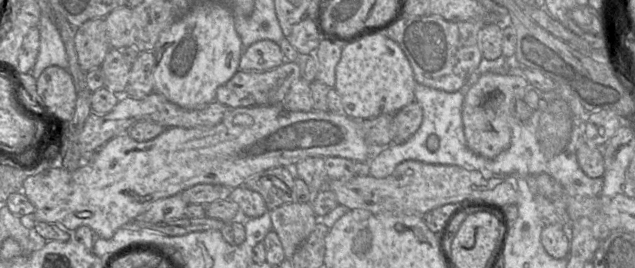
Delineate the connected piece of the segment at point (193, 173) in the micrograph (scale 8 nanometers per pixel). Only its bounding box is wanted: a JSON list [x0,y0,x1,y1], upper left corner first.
[22,104,372,239]

